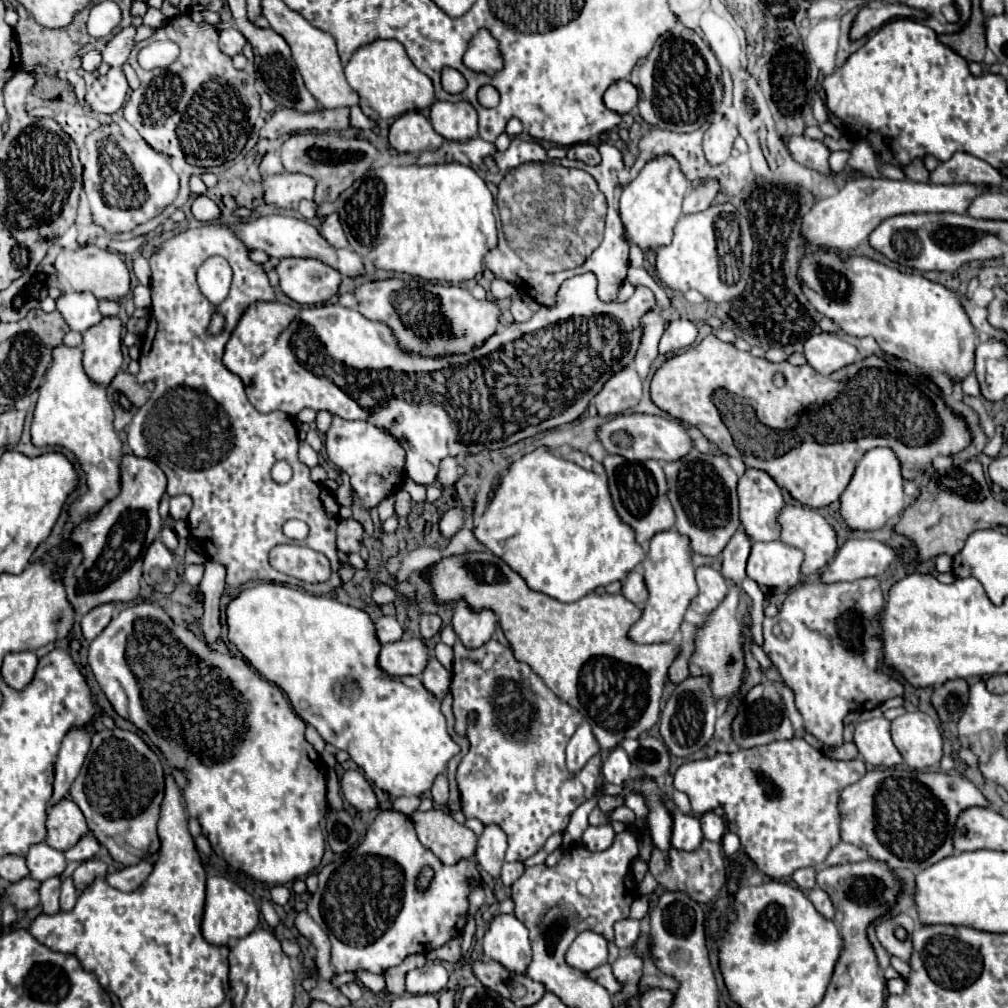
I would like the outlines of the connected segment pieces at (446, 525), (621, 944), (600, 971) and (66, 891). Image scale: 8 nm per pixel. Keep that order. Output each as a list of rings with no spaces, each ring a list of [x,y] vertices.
[[[455,506],[455,508],[449,508],[443,516],[441,516],[441,522],[439,522],[439,532],[443,538],[453,538],[461,528],[465,528],[465,520],[467,520],[467,514],[461,506]]]
[[[625,918],[615,924],[615,940],[613,942],[617,944],[619,950],[627,950],[627,948],[631,948],[631,942],[635,942],[635,938],[639,938],[639,934],[641,934],[639,922]]]
[[[601,964],[601,966],[597,966],[597,968],[589,970],[589,972],[585,972],[585,976],[591,978],[591,980],[595,980],[597,984],[601,984],[603,988],[607,988],[609,994],[615,994],[615,992],[619,990],[619,982],[613,978],[609,964]]]
[[[65,878],[61,884],[61,910],[71,910],[77,902],[77,888],[71,878]]]

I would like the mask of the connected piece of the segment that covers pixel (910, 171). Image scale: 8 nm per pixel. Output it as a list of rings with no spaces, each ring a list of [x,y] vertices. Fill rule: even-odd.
[[[921,160],[911,162],[911,164],[905,168],[905,174],[907,174],[907,178],[913,180],[913,182],[929,182],[929,172],[925,170],[925,166],[923,166]]]

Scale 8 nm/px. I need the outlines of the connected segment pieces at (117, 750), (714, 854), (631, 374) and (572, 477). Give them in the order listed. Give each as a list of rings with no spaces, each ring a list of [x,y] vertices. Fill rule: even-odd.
[[[121,728],[95,732],[85,764],[71,784],[69,794],[85,814],[91,834],[105,844],[111,850],[111,856],[123,866],[137,864],[159,852],[157,820],[163,800],[163,768],[159,756],[137,734]],[[117,836],[123,836],[135,852],[125,850]]]
[[[703,840],[701,846],[697,850],[685,852],[685,850],[677,850],[677,848],[669,848],[669,852],[661,852],[659,848],[653,848],[651,852],[651,860],[649,860],[649,872],[653,874],[653,878],[671,892],[683,892],[687,896],[691,896],[695,902],[711,902],[719,896],[721,888],[727,882],[727,872],[725,872],[725,862],[723,862],[723,848],[719,842],[711,842],[711,840]]]
[[[633,366],[615,372],[595,396],[595,406],[601,416],[623,414],[637,406],[641,398],[641,378]]]
[[[545,446],[525,454],[509,466],[509,472],[501,480],[483,516],[475,518],[473,532],[495,556],[503,558],[515,572],[519,572],[531,590],[543,592],[561,602],[575,602],[597,586],[625,580],[645,558],[643,546],[635,540],[635,530],[615,512],[607,474],[599,476],[585,470],[579,464],[549,452]]]

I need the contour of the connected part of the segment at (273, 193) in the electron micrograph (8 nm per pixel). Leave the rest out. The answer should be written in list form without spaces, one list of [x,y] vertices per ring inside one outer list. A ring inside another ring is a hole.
[[[281,172],[273,176],[263,176],[261,186],[265,190],[263,200],[285,210],[297,210],[301,200],[313,200],[317,182],[307,174]]]

